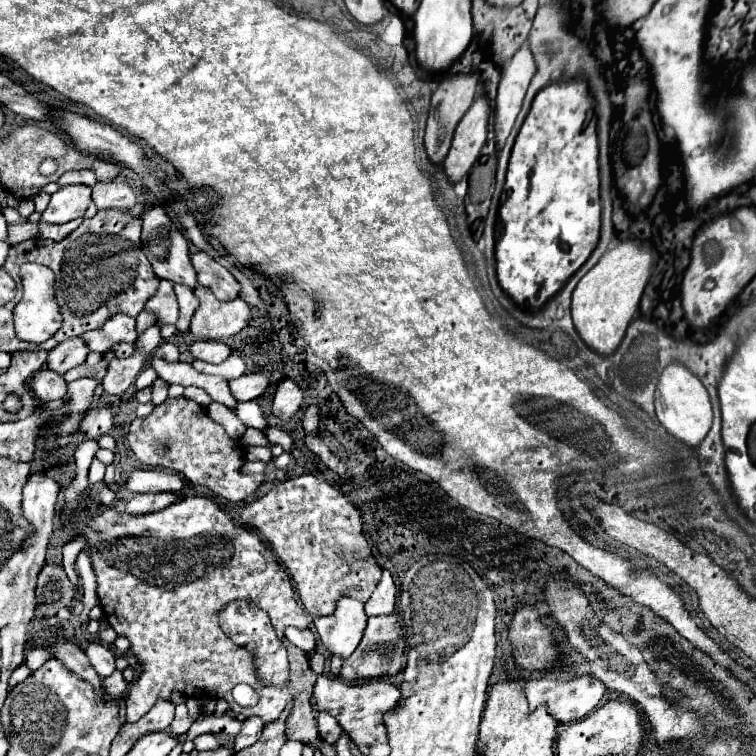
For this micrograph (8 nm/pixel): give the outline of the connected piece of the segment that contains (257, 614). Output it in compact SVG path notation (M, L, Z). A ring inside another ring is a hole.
M236 600L236 602L228 602L222 610L220 610L220 628L226 632L226 636L242 648L248 648L250 654L254 656L254 672L256 678L264 684L264 686L288 686L288 656L286 656L286 648L282 646L282 642L278 640L270 618L264 610L252 606L246 600Z

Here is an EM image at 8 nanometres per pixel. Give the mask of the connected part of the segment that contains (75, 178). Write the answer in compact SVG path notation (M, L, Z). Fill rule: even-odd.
M70 170L64 172L58 180L58 186L68 186L68 184L86 184L86 186L94 186L98 180L94 176L92 170Z

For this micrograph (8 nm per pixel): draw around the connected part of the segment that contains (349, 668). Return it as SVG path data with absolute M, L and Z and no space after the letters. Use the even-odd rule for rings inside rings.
M392 612L388 616L368 618L368 626L360 642L360 648L356 648L356 652L344 660L340 678L346 682L352 682L352 680L372 680L372 678L394 676L400 670L404 670L406 650L408 650L408 644L404 638L404 628L402 628L402 620L398 612Z

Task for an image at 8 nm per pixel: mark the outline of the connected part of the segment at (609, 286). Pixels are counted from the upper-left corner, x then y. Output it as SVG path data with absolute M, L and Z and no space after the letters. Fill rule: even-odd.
M638 240L616 242L600 262L580 280L572 294L572 318L580 338L600 356L610 356L624 340L628 324L636 318L642 292L648 284L656 250Z

